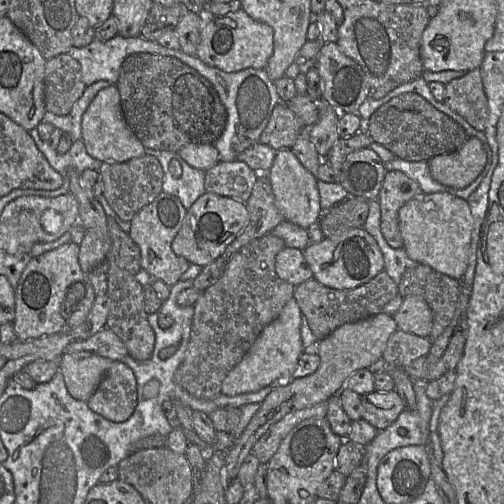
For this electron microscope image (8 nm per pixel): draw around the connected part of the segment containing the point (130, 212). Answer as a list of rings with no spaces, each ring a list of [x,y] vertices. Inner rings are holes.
[[[145,154],[121,163],[102,163],[98,172],[103,181],[102,195],[123,221],[131,222],[144,206],[163,192],[163,169],[158,159],[151,155]]]

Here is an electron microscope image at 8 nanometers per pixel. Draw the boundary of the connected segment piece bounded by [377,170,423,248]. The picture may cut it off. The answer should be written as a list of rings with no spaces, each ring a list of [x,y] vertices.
[[[398,170],[387,171],[379,196],[381,231],[392,248],[403,248],[399,228],[399,210],[411,199],[423,194],[419,184]]]

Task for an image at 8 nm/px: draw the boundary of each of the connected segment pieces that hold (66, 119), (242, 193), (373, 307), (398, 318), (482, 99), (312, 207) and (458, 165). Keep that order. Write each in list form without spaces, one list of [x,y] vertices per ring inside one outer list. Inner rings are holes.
[[[105,80],[97,81],[86,86],[82,96],[75,102],[69,114],[64,116],[56,115],[46,111],[42,122],[50,123],[55,128],[67,133],[73,141],[81,140],[82,117],[97,93],[112,84]]]
[[[238,160],[219,161],[205,171],[206,192],[246,202],[250,197],[259,173]]]
[[[385,271],[353,289],[329,288],[312,278],[295,286],[293,292],[293,298],[299,305],[301,313],[306,317],[317,341],[324,339],[344,324],[358,322],[380,314],[383,307],[397,295],[399,295],[397,284]]]
[[[407,296],[397,312],[392,315],[397,329],[420,337],[428,337],[433,326],[433,314],[420,296]]]
[[[480,67],[447,83],[445,85],[443,103],[462,116],[474,129],[484,131],[489,115],[489,107],[482,83]]]
[[[291,149],[278,150],[272,167],[267,172],[275,203],[284,220],[302,228],[314,230],[323,212],[320,207],[317,178],[297,159]]]
[[[471,137],[457,151],[437,155],[427,161],[433,179],[447,187],[464,189],[486,167],[487,151],[480,139]]]

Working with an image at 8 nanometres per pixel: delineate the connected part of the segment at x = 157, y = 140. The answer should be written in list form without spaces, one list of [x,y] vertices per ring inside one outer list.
[[[128,55],[120,65],[115,86],[126,123],[145,148],[177,153],[187,144],[214,145],[226,129],[227,106],[214,85],[175,57]]]

